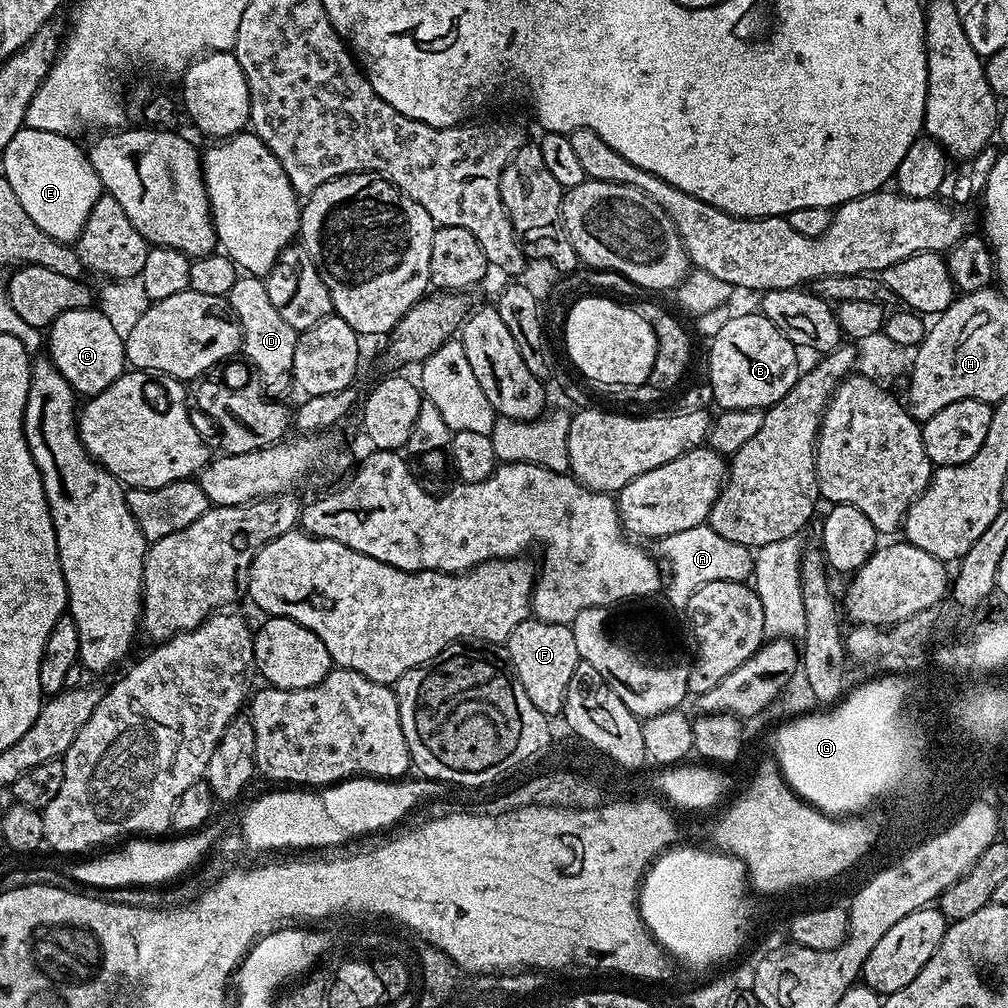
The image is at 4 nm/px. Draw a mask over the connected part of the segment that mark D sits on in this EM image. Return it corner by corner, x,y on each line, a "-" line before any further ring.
237,275
234,286
230,286
226,299
228,305
232,307
232,313
236,315
237,322
240,323
242,356
245,356
256,367
263,391
269,397
279,397
279,392
286,391
288,387
291,389
294,384
292,371
298,335
296,328
282,319
282,314
278,314
274,302
270,302
268,285
259,276

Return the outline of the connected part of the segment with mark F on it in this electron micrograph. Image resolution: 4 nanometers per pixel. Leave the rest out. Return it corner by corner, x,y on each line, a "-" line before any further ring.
529,618
514,626
506,641
507,648
511,671
522,682
530,702
534,702
544,716
559,717
564,710
564,695
570,678
574,678
574,670
582,663
571,627

